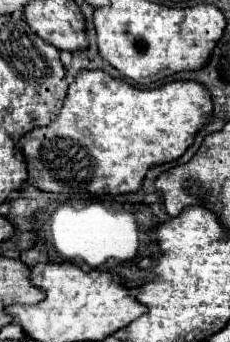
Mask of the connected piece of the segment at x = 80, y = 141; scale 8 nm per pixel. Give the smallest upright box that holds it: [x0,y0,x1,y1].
[18,70,210,194]

